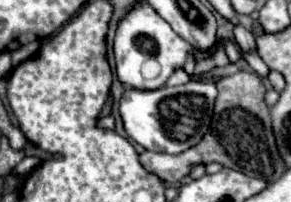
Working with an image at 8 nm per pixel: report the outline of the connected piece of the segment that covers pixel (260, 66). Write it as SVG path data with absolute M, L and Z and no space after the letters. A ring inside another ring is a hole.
M242 51L242 57L250 63L250 67L260 75L260 77L268 77L268 73L270 73L270 69L266 67L266 63L256 55L256 51L250 51L250 53L246 53L246 51Z

